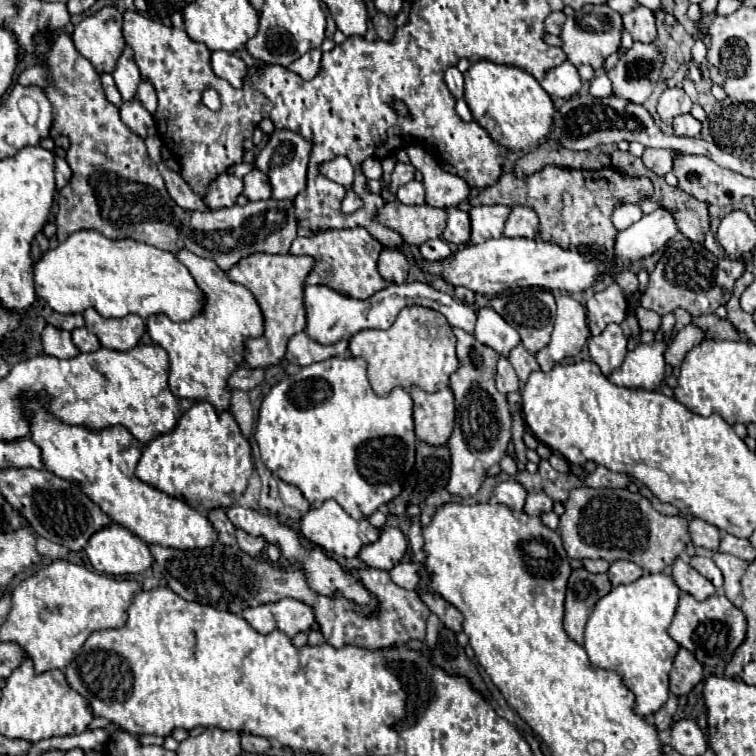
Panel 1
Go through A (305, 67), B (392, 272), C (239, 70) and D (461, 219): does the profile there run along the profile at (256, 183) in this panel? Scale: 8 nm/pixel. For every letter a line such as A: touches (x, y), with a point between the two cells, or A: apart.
A: apart
B: apart
C: apart
D: apart

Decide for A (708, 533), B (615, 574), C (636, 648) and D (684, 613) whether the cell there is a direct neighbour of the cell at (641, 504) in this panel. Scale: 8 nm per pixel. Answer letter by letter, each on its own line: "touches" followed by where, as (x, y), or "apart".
A: touches (688, 531)
B: touches (630, 561)
C: touches (653, 573)
D: apart

